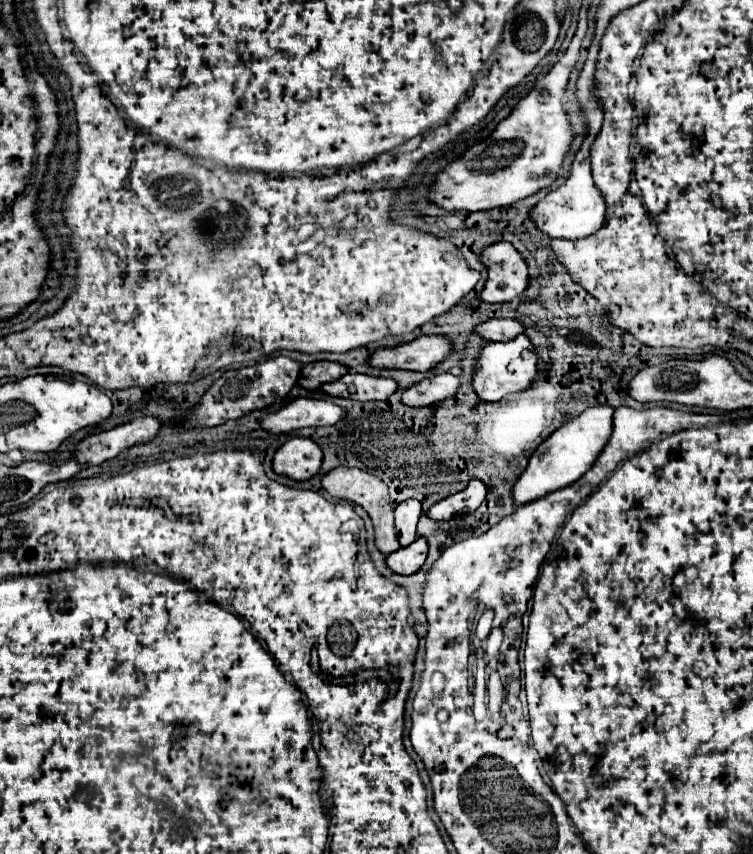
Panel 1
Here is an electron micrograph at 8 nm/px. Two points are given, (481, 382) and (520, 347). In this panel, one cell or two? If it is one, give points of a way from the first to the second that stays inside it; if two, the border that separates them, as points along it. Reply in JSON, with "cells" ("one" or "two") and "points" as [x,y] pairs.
{"cells":"one","points":[[481,380]]}

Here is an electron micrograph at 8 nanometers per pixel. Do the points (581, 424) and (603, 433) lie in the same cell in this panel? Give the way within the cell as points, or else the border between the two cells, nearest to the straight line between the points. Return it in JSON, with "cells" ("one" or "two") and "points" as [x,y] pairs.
{"cells":"one","points":[[592,424]]}

